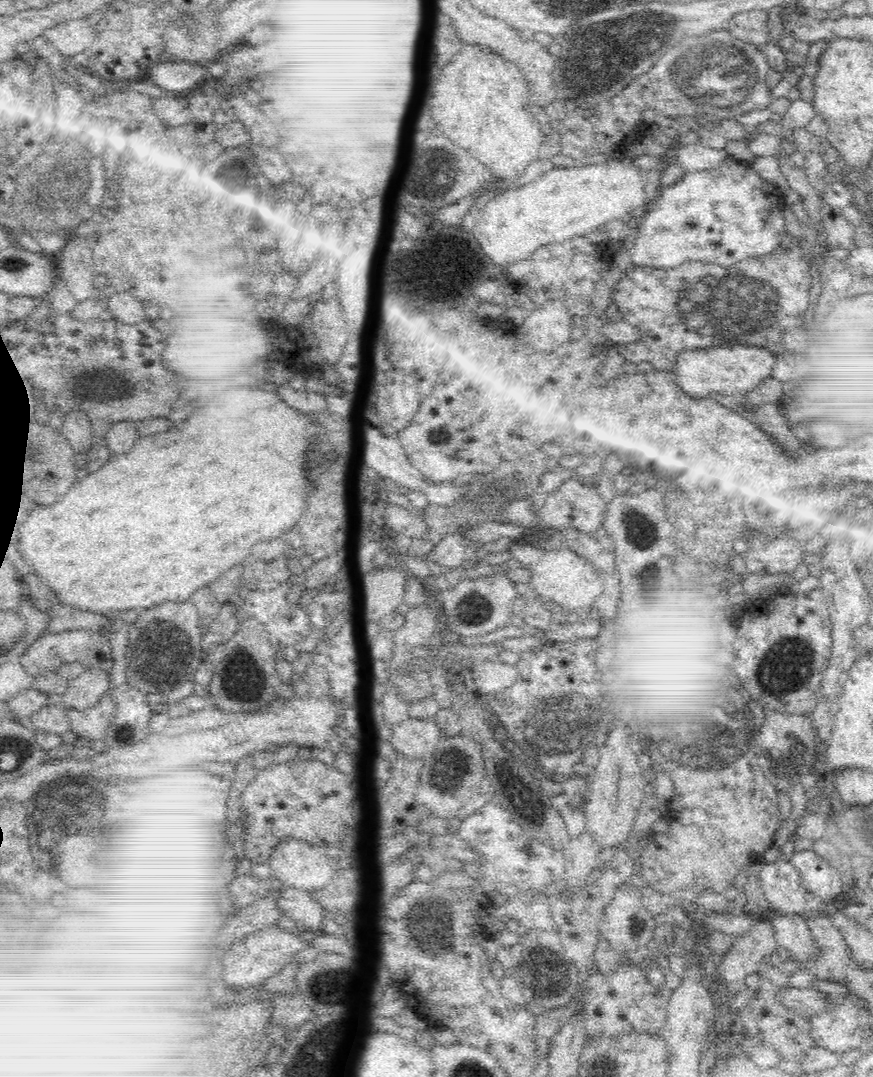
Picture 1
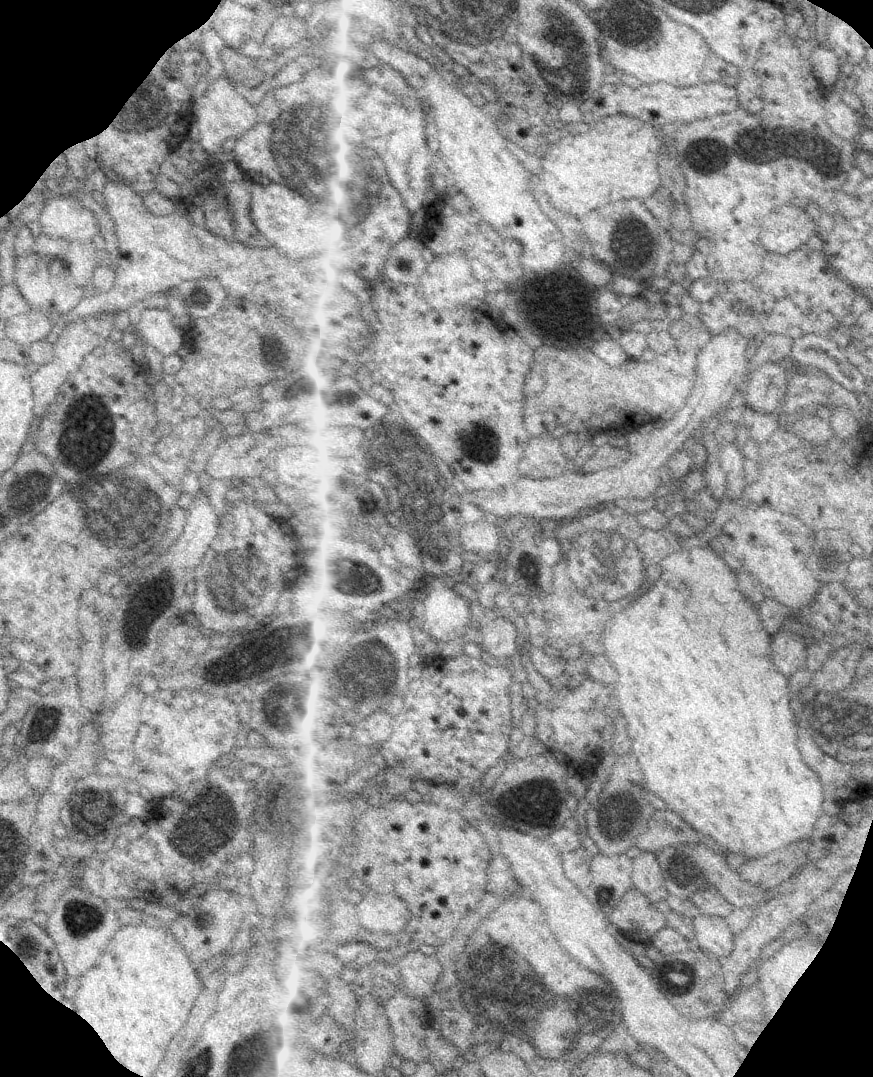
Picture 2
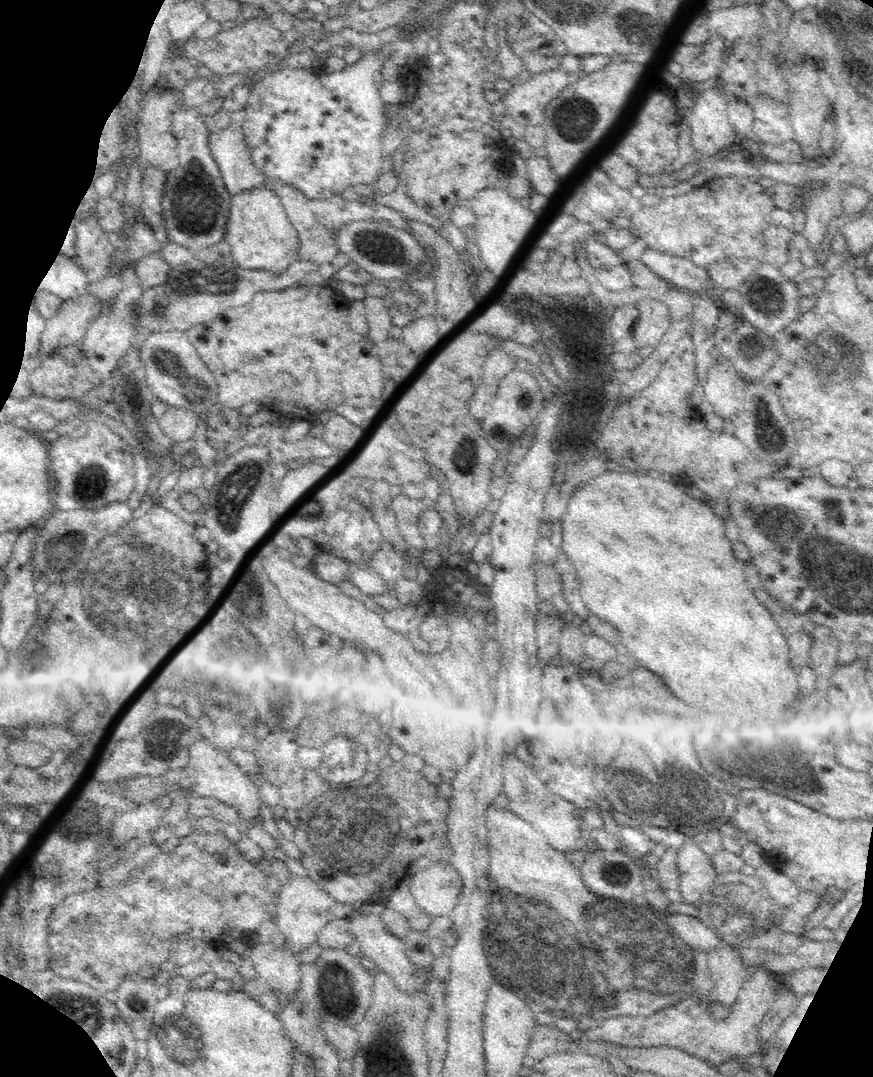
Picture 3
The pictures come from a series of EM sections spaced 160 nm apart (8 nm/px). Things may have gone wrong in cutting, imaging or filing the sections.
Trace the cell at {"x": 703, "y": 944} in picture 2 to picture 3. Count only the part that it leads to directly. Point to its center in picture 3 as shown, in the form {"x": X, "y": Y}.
{"x": 780, "y": 888}

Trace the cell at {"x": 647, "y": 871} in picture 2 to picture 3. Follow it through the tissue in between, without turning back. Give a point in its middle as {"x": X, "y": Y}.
{"x": 697, "y": 872}

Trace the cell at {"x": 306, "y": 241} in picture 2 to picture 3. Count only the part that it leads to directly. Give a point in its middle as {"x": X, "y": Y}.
{"x": 258, "y": 233}

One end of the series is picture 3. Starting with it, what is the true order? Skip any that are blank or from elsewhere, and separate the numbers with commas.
3, 1, 2

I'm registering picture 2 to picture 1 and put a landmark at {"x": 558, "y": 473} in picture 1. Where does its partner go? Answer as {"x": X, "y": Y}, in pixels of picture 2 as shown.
{"x": 370, "y": 416}

